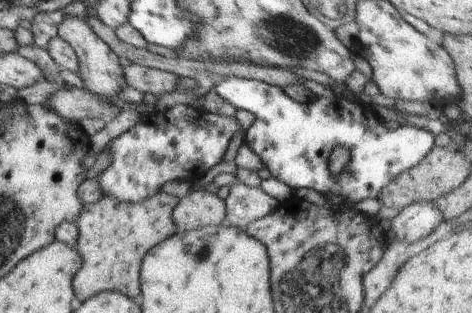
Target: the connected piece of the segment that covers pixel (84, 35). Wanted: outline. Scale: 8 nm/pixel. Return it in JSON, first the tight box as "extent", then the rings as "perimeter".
{"extent":[58,17,128,110],"perimeter":[[[64,17],[64,20],[58,25],[58,36],[62,37],[74,49],[79,62],[79,77],[83,81],[83,88],[96,97],[104,97],[104,101],[110,101],[118,105],[121,110],[128,107],[128,103],[119,97],[118,90],[126,85],[124,79],[124,69],[120,65],[119,58],[112,52],[112,49],[94,34],[94,30],[87,21],[80,17]]]}

